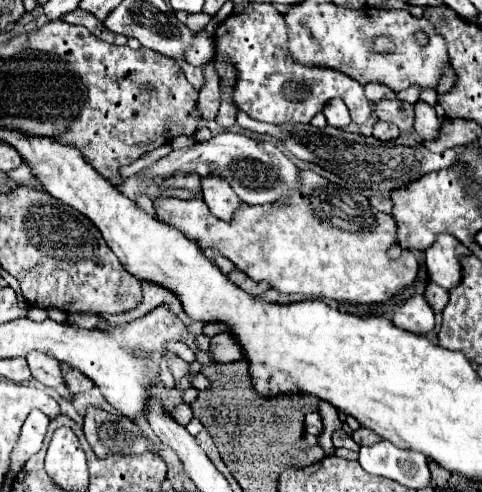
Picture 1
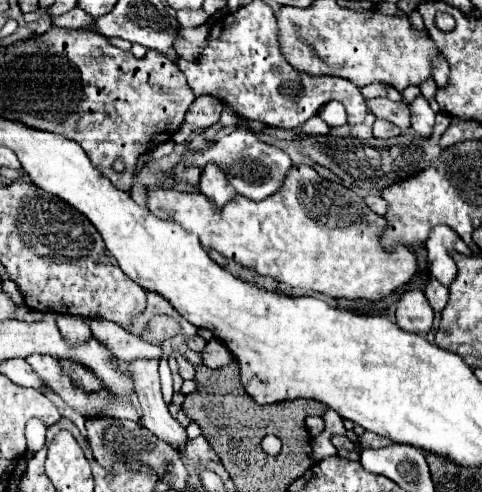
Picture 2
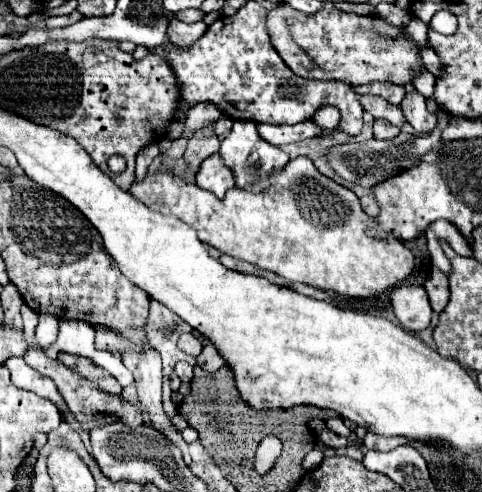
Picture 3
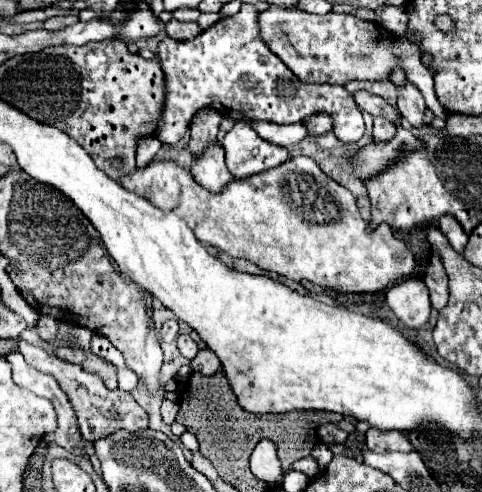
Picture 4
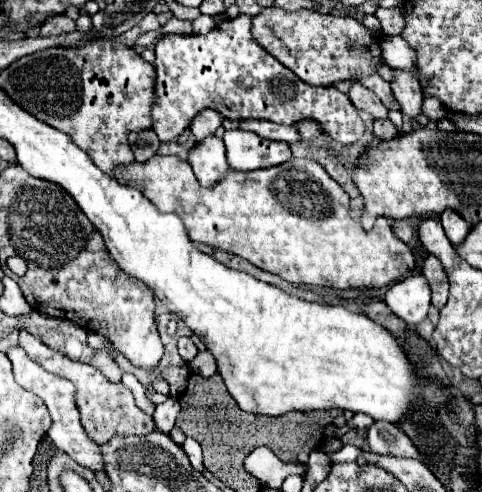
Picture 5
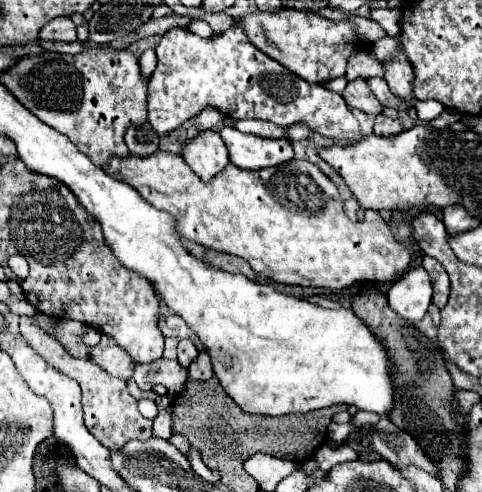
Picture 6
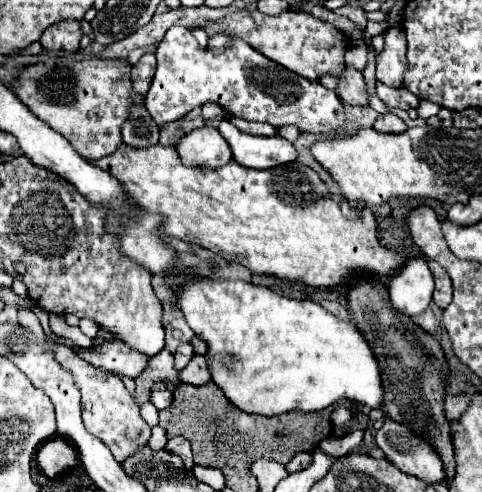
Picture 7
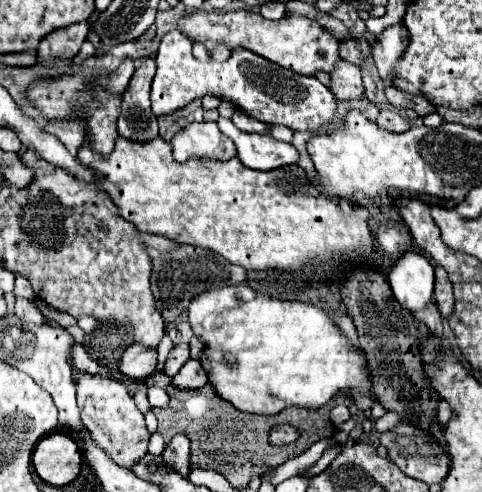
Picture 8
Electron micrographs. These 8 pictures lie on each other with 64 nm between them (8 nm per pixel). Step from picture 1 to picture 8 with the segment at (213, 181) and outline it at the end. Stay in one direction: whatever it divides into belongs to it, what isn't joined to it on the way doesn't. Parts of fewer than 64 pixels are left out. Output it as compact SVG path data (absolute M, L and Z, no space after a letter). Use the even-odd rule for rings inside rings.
M216 122L190 124L180 134L176 134L170 144L178 162L186 162L190 158L230 160L236 156L232 140L218 130Z

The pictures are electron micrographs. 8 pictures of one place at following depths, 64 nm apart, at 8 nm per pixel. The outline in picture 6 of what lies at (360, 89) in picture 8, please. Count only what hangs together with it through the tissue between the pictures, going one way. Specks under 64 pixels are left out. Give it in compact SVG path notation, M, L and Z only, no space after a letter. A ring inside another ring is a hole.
M362 78L348 82L342 96L352 108L358 108L358 110L362 110L366 114L374 114L374 116L382 114L382 104L376 100L376 96L372 96L372 90L364 84Z

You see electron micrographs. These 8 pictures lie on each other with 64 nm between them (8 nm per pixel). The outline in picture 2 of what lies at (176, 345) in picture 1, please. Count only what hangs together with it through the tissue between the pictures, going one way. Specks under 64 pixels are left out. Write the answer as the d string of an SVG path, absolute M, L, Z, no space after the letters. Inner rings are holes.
M94 318L90 322L90 330L98 340L104 340L104 344L108 344L112 348L112 352L116 352L116 356L120 356L120 360L152 360L152 358L160 358L162 356L162 348L148 344L136 336L132 336L130 332L126 332L122 326L110 322L110 320L102 320L102 318Z

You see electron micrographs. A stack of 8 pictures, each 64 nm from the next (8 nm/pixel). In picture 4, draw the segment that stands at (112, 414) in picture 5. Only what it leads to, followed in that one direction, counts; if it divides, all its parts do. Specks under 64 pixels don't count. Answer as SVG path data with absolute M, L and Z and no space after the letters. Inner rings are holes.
M18 340L18 346L20 346L20 352L22 356L26 358L26 362L34 368L38 368L40 372L44 374L50 374L58 380L60 388L68 394L68 400L76 412L76 418L78 418L78 426L80 426L80 432L86 440L96 440L108 432L114 432L118 428L124 428L128 432L136 432L136 430L142 430L142 428L148 428L148 414L146 410L130 396L130 392L124 392L124 390L108 390L102 380L96 376L96 374L90 374L86 370L82 370L80 366L74 366L74 364L68 364L56 356L50 356L46 354L46 350L38 348L38 346L30 346L26 344L24 340Z

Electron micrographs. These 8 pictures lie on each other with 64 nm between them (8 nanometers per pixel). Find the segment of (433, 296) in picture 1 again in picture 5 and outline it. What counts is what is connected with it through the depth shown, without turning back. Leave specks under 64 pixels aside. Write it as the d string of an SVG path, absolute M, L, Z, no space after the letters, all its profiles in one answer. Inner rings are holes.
M428 256L422 272L430 284L430 290L432 290L432 304L436 308L442 308L448 300L448 278L446 278L446 272L444 272L440 260L436 256Z

